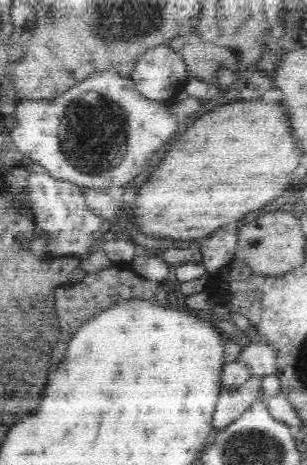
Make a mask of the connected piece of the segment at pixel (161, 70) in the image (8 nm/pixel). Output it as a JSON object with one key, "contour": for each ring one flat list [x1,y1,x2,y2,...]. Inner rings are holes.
{"contour":[[163,44,147,51,130,76,146,98,169,103,185,88,186,71,183,56]]}

